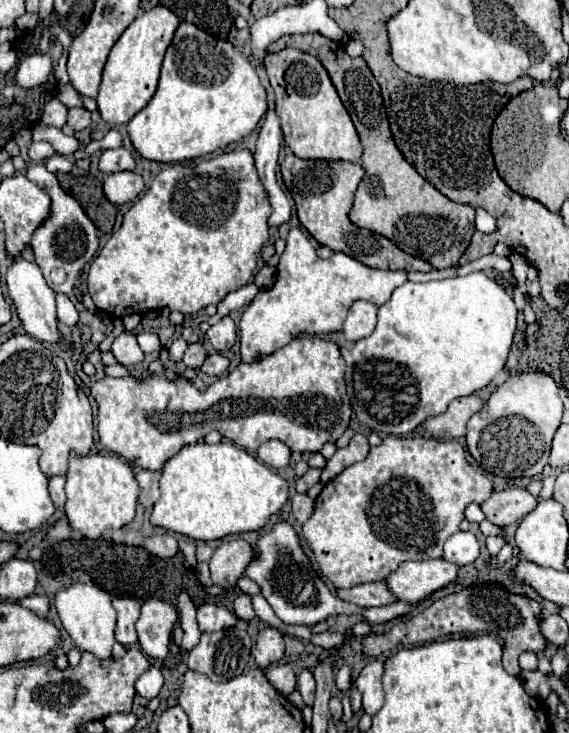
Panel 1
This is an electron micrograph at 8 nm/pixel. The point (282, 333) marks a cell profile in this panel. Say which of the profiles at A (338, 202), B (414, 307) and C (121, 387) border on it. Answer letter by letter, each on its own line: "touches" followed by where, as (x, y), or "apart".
A: touches (369, 265)
B: touches (392, 293)
C: touches (286, 345)

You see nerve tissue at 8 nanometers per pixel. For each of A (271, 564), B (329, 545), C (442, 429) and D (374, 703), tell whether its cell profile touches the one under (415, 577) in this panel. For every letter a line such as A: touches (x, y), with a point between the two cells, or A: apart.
A: touches (406, 603)
B: touches (411, 560)
C: apart
D: apart

